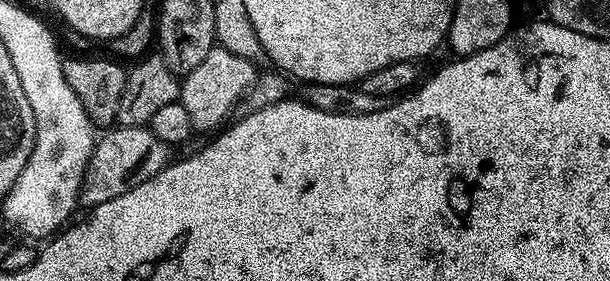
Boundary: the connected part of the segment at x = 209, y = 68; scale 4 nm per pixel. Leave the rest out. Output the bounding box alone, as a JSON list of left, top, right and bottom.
[178,46,258,133]

